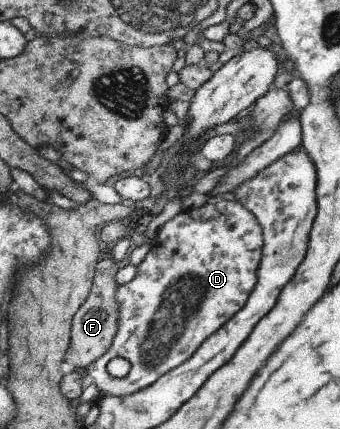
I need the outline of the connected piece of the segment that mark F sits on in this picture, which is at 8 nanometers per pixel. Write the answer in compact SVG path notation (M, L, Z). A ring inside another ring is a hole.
M103 256L98 260L89 293L72 317L70 345L65 352L64 361L74 365L80 372L84 372L92 361L99 359L109 349L111 339L117 331L119 305L115 301L115 291L120 283L113 277L118 271L117 265L113 262L112 259Z

